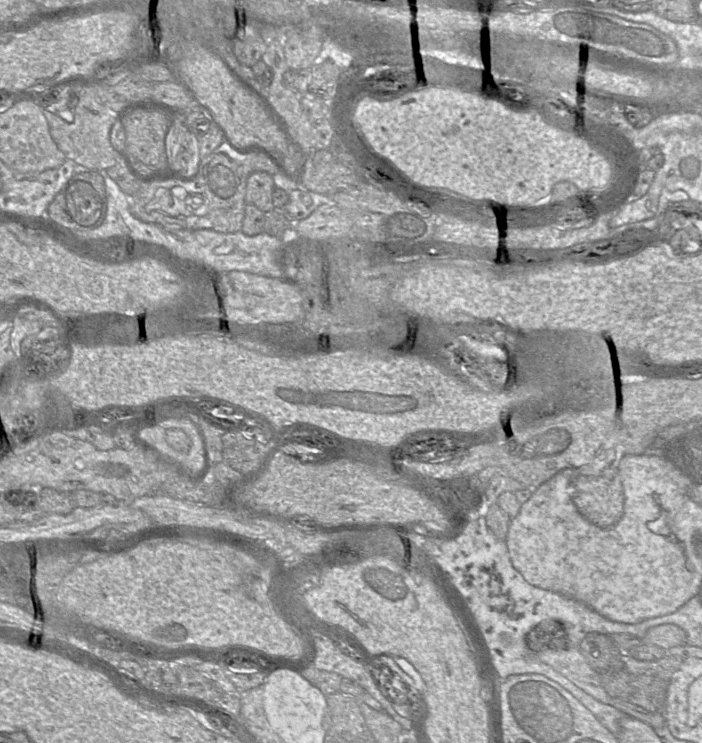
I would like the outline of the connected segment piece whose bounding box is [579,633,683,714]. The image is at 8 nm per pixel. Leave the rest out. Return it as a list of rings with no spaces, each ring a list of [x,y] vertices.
[[[598,633],[588,634],[581,641],[579,650],[589,665],[600,672],[600,681],[609,695],[649,712],[663,714],[669,681],[682,664],[682,658],[670,656],[652,661],[638,660],[621,651],[610,636]]]

